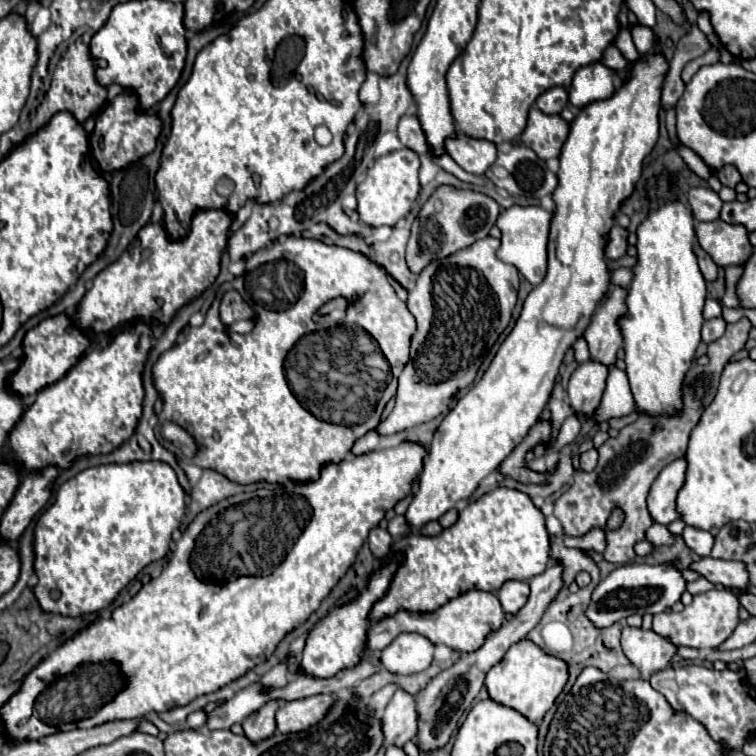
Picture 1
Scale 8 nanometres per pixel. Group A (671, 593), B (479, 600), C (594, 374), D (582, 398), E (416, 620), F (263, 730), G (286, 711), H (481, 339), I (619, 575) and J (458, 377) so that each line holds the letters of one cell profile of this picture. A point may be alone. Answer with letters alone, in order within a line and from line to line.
A I
B E
C D
F
G
H J

